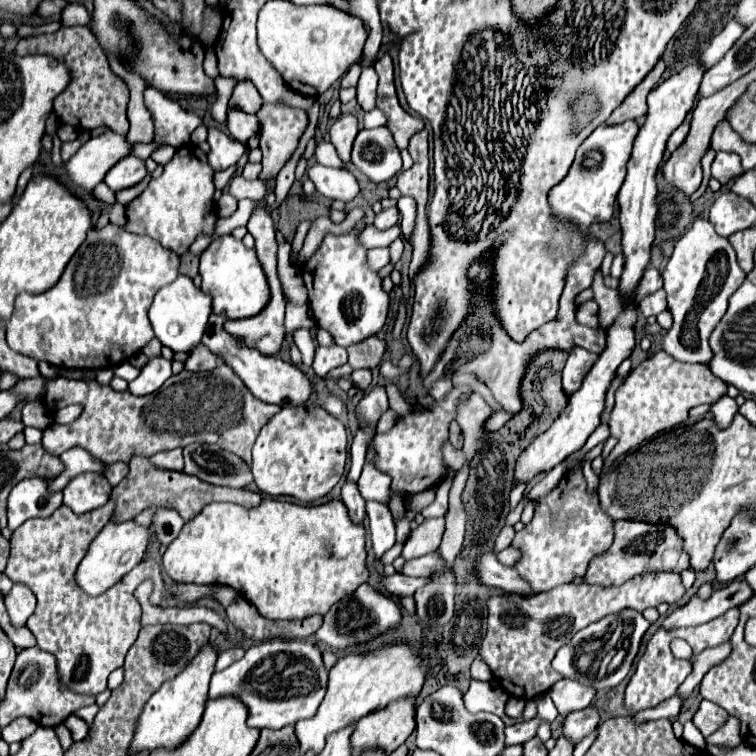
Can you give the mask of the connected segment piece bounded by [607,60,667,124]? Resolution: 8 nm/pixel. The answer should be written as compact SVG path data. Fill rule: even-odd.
M659 60L655 64L655 68L643 78L643 82L637 84L635 90L623 100L623 104L617 110L613 110L613 114L609 116L607 124L621 124L625 120L637 120L637 118L645 116L647 114L647 102L645 102L645 98L655 88L655 84L659 82L659 78L665 72L665 68L667 68L665 62Z

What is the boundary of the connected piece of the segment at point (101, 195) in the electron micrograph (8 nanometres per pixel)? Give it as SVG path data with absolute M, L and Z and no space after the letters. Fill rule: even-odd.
M101 182L93 190L94 196L98 199L107 202L108 204L113 204L116 202L115 192L113 192L109 187Z

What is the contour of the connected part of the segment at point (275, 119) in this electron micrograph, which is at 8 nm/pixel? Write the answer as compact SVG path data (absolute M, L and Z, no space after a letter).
M263 104L257 112L261 122L261 150L263 150L263 170L259 178L273 180L279 170L293 156L299 138L307 128L307 114L301 108L291 108L285 104Z

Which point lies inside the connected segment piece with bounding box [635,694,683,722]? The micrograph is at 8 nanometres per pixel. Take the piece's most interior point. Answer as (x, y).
(669, 708)

